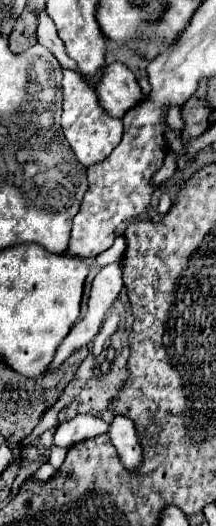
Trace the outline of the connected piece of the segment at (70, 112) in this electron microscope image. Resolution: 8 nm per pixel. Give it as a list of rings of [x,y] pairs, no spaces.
[[[63,69],[63,131],[65,131],[65,139],[69,141],[71,149],[75,151],[79,163],[83,163],[85,167],[95,165],[99,161],[103,161],[113,147],[121,141],[123,135],[123,123],[117,117],[111,117],[109,113],[105,113],[99,107],[97,101],[97,93],[95,89],[77,73],[71,69]]]

